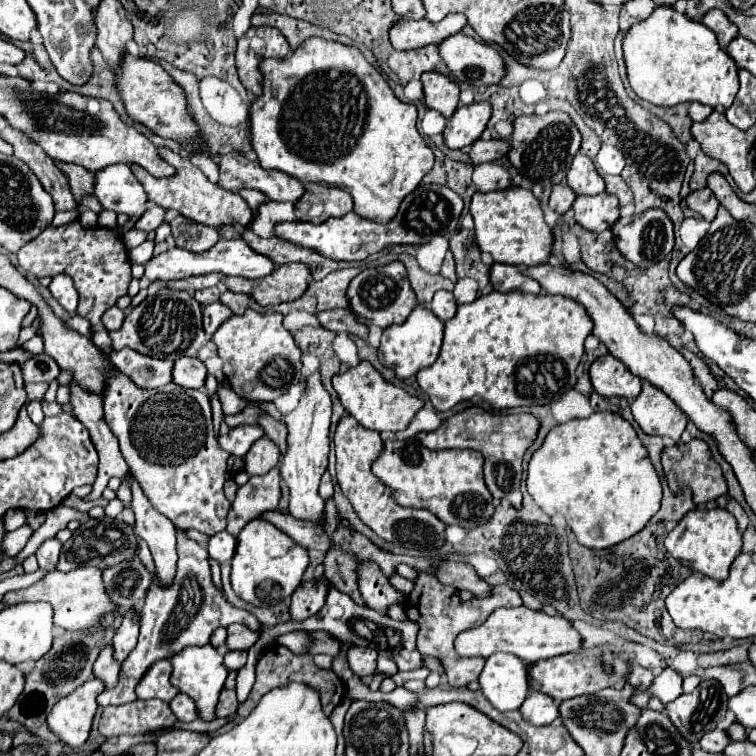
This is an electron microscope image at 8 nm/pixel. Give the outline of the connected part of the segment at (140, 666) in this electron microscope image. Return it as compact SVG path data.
M178 530L178 574L174 578L172 586L158 586L158 578L154 574L152 586L146 594L142 616L140 616L140 638L136 648L128 654L128 658L122 662L120 682L104 690L98 696L100 706L120 706L126 702L136 700L136 686L142 680L142 674L146 674L146 668L150 668L154 662L170 658L184 650L186 646L204 646L210 640L210 634L218 626L230 626L234 622L248 626L254 632L262 632L262 624L256 620L254 614L248 610L232 606L224 592L216 588L210 576L210 564L208 564L208 552L194 540L188 540L182 530Z

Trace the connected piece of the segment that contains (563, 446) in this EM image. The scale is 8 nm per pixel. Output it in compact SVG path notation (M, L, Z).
M594 412L582 420L570 420L552 428L540 450L534 452L528 464L526 480L530 496L548 514L562 514L586 548L610 548L626 538L638 534L660 508L662 488L656 468L652 466L644 444L638 440L634 428L618 414Z

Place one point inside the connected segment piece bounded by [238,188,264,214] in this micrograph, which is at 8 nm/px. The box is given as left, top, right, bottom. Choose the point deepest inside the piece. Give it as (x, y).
(253, 197)

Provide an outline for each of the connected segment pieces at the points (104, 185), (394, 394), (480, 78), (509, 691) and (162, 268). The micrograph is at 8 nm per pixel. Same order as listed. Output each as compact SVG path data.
M114 164L96 172L94 192L106 210L128 216L128 222L122 226L122 234L132 230L136 220L146 212L146 190L140 186L130 166L126 164Z
M360 362L356 368L350 368L344 374L332 378L332 386L338 392L338 398L344 410L358 420L368 430L376 432L400 432L406 430L414 414L424 406L424 400L408 394L404 388L398 388L386 382L380 372L370 362Z
M464 34L446 38L440 44L440 54L456 80L472 88L498 84L506 74L502 56L490 44Z
M496 652L480 674L480 690L496 710L518 710L530 690L528 666L514 654Z
M234 238L234 240L220 240L216 242L214 248L202 252L202 254L190 254L182 248L170 248L168 252L152 258L148 264L146 264L146 278L150 282L154 280L180 280L180 278L190 278L190 276L200 276L200 274L210 274L210 272L220 272L220 274L226 274L226 276L242 276L242 278L262 278L266 274L270 274L276 266L272 264L270 258L250 250L250 246L240 240L240 238Z

